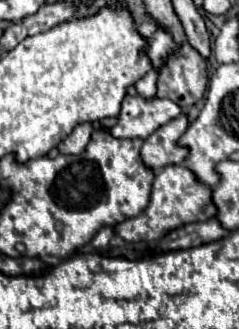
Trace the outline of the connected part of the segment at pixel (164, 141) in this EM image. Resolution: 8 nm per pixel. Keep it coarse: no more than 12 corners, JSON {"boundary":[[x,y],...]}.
{"boundary":[[187,116],[151,134],[141,160],[157,170],[185,164],[187,150],[175,140],[187,130]]}

